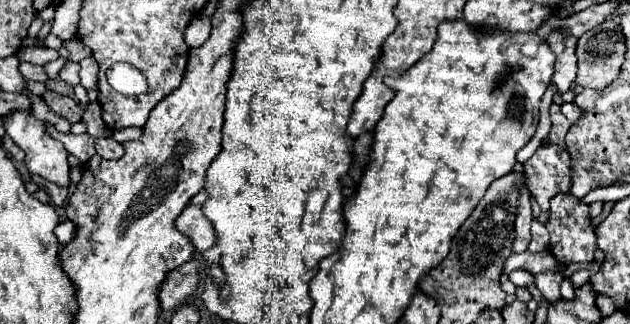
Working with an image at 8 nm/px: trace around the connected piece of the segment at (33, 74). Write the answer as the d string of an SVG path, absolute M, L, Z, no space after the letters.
M22 62L19 65L19 72L27 79L46 83L49 80L49 77L45 73L45 70L42 66L34 65L29 62Z

